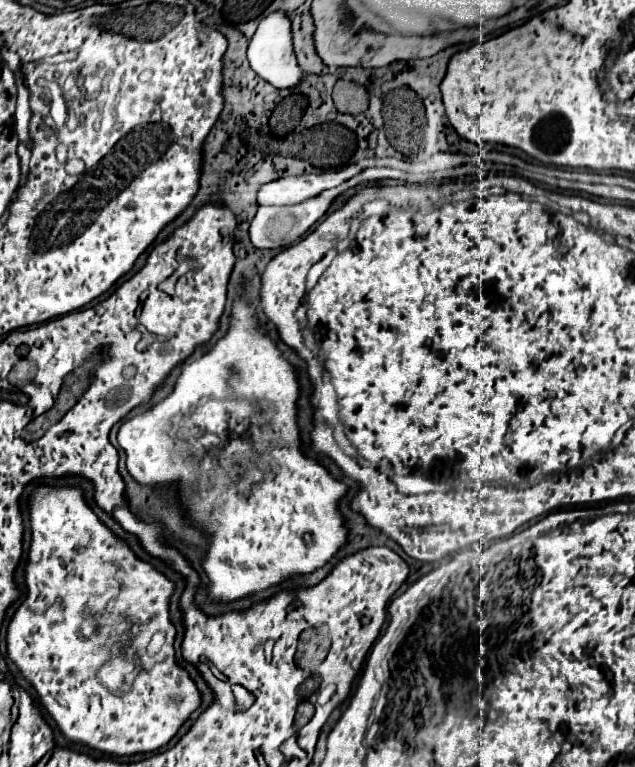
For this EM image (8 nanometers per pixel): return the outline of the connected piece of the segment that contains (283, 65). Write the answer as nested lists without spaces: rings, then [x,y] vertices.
[[[272,12],[266,20],[260,20],[248,46],[248,60],[252,70],[278,90],[294,90],[302,82],[304,74],[294,60],[294,48],[290,48],[290,20],[282,12]]]

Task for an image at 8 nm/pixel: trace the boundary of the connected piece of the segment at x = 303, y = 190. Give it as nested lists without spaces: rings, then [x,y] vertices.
[[[376,158],[362,160],[350,168],[344,168],[340,172],[328,172],[328,174],[304,174],[304,176],[290,176],[280,178],[274,182],[268,182],[258,192],[258,204],[262,206],[288,206],[288,204],[300,204],[304,200],[310,200],[318,196],[324,190],[330,190],[352,176],[360,174],[362,168],[376,166]]]

